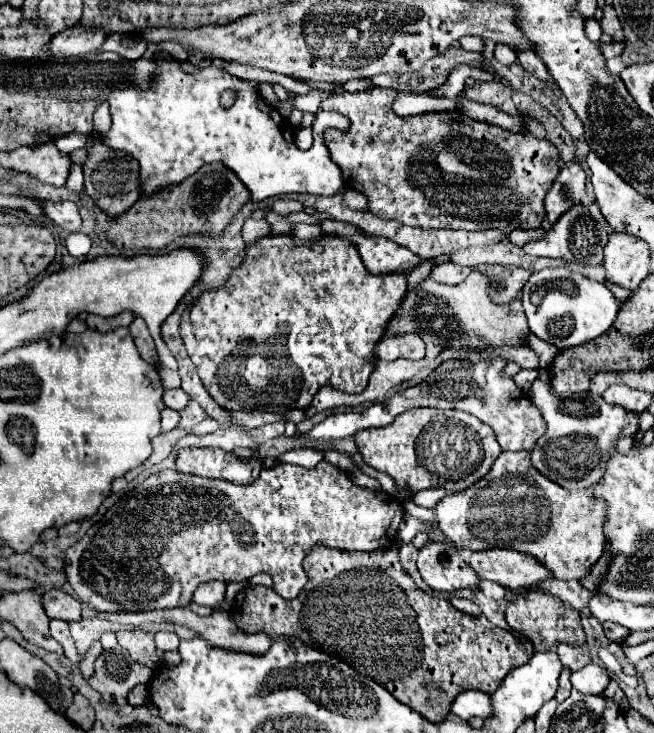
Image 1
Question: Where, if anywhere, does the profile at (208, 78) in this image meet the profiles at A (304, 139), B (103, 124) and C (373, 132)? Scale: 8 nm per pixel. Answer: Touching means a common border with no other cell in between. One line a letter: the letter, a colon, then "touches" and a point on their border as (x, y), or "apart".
A: touches (295, 142)
B: touches (111, 117)
C: touches (327, 146)

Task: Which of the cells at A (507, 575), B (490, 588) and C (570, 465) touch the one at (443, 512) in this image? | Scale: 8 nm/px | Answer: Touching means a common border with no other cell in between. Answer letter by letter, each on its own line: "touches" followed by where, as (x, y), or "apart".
A: touches (517, 551)
B: apart
C: touches (551, 479)

